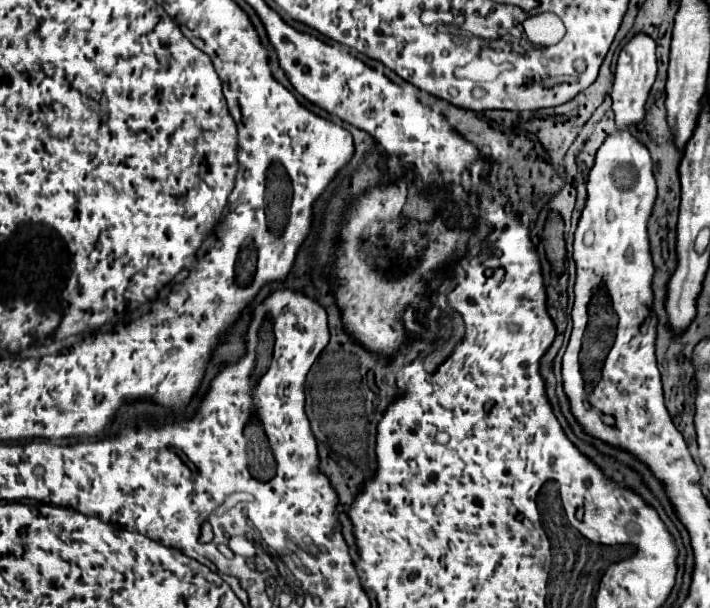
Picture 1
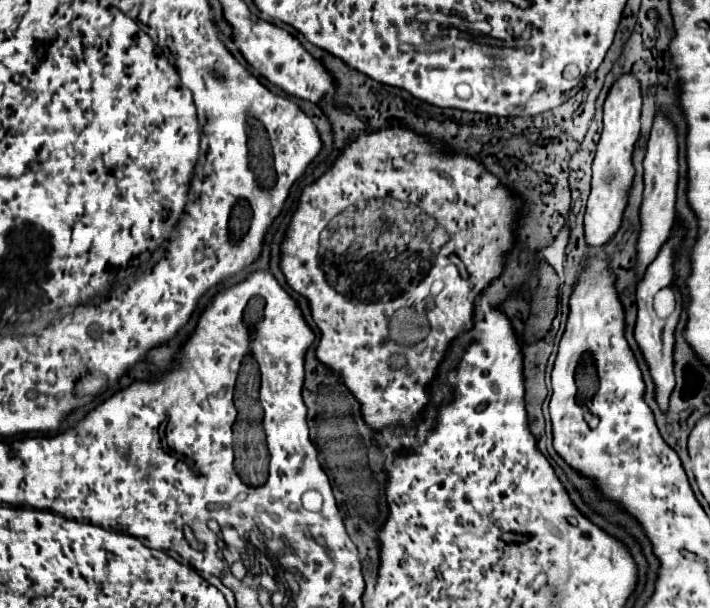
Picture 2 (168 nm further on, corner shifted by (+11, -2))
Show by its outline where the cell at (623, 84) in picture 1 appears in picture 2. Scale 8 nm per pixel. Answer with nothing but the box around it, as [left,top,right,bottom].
[584,74,642,248]

